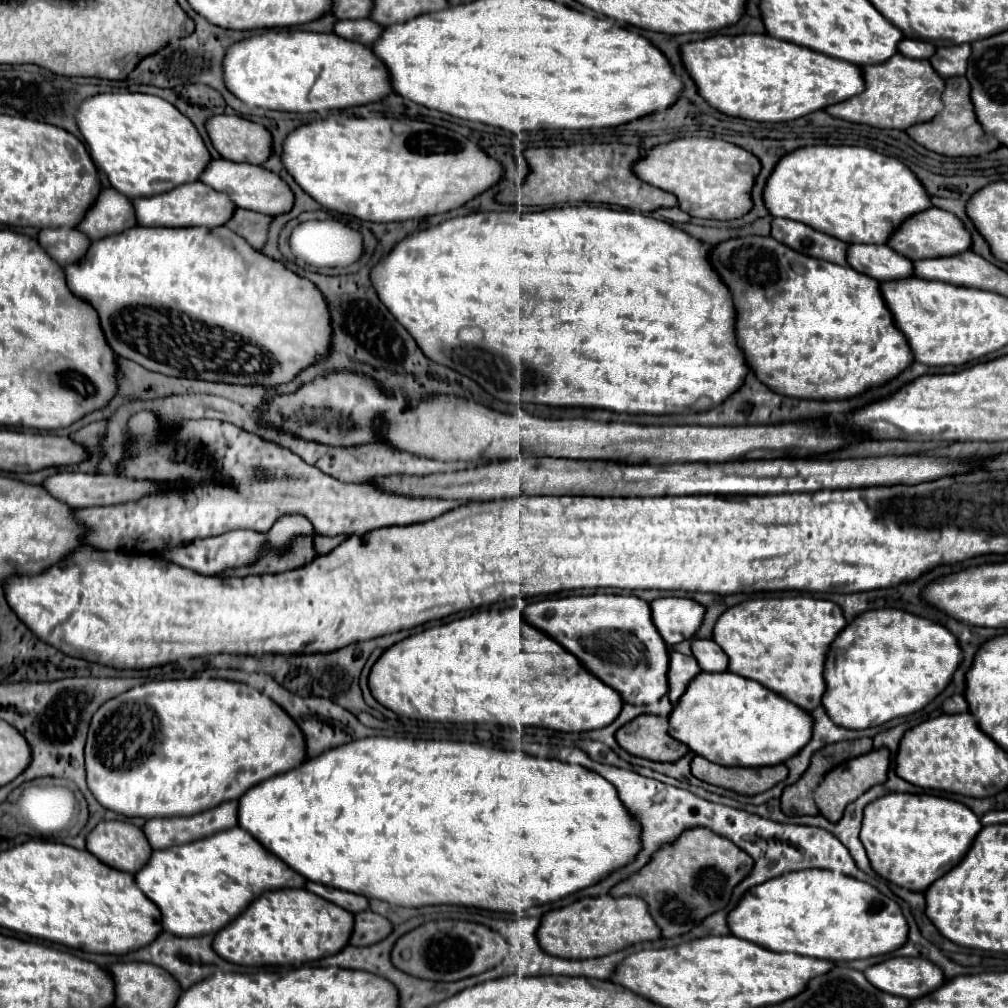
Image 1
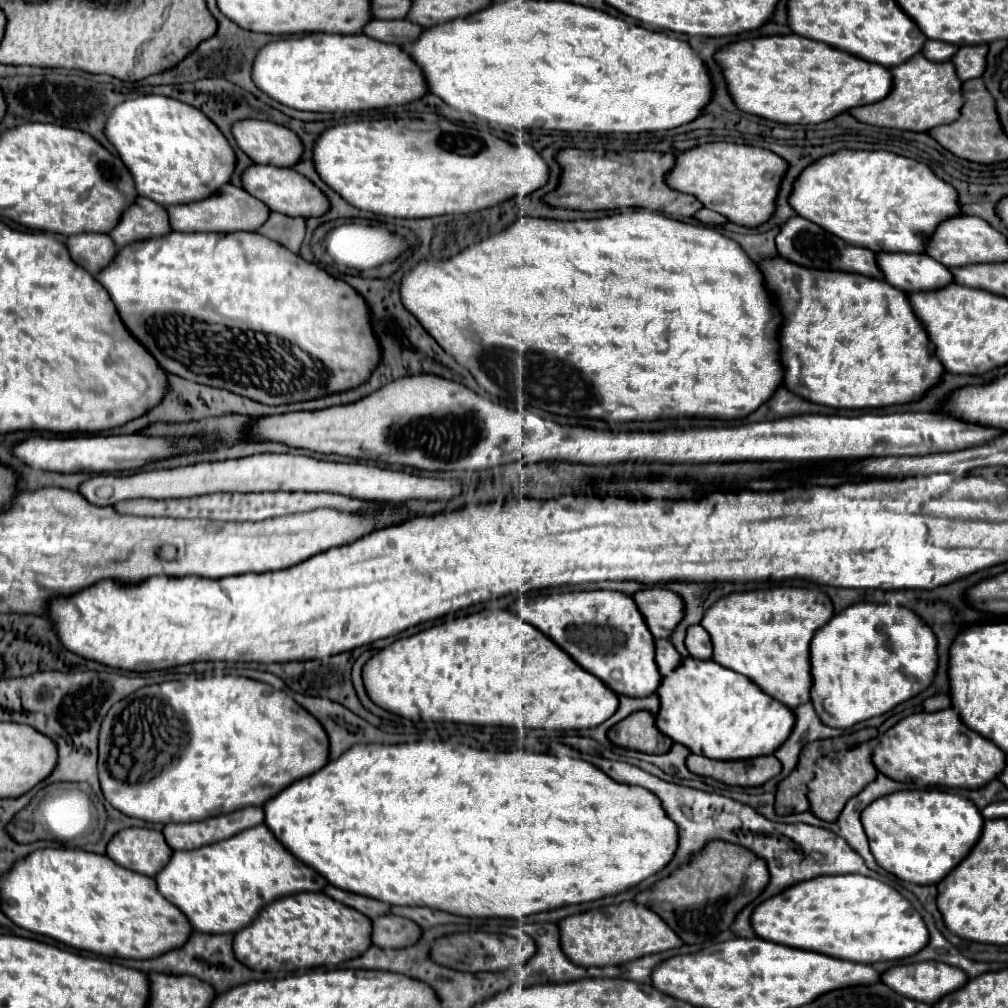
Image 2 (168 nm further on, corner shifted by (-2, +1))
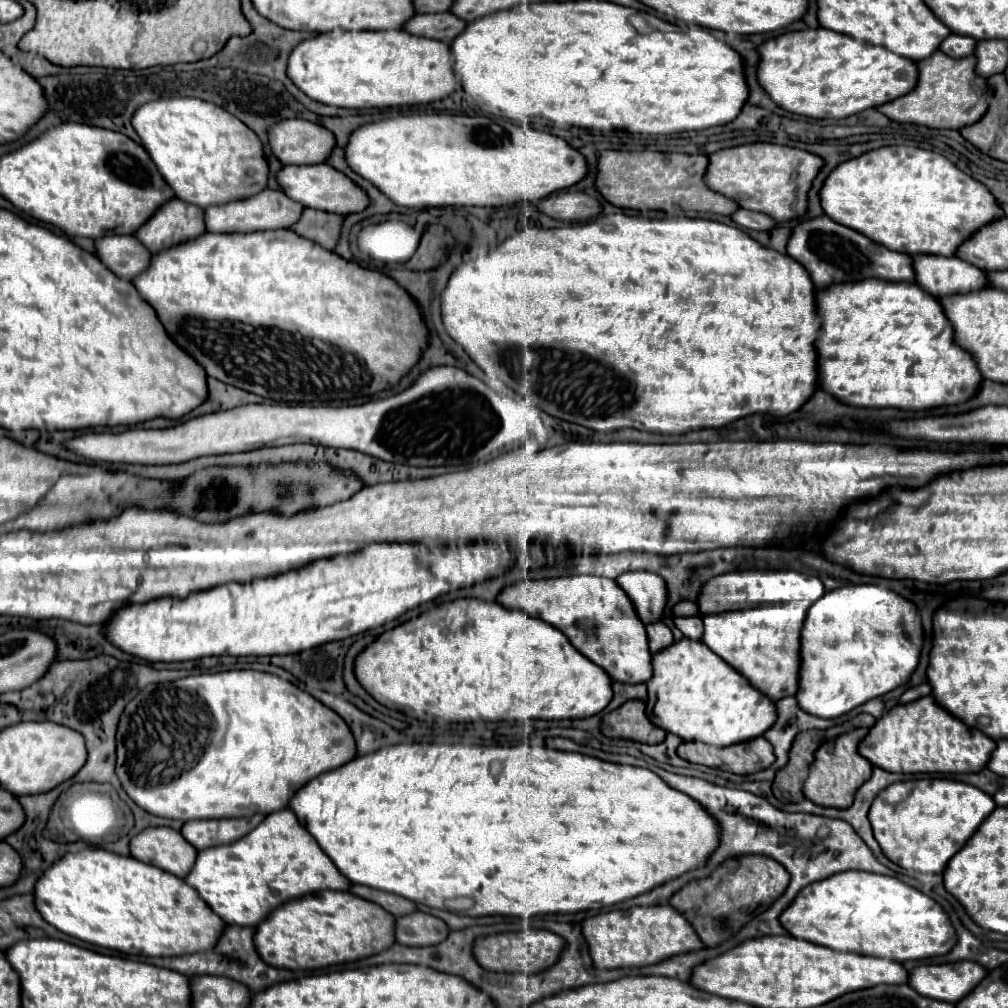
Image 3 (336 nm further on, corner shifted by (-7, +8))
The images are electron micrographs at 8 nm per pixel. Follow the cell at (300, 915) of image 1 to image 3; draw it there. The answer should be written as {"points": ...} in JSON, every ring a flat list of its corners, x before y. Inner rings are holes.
{"points":[[322,891,292,899,274,909,254,933,264,963,282,969,322,969,370,957,394,943,394,915,348,891]]}

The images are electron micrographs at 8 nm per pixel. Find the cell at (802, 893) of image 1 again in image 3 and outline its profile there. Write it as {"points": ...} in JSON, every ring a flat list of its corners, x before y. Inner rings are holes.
{"points":[[842,871,822,881,806,885,798,897,780,913,780,925,798,939,806,939,816,945,824,945,838,951,852,951,860,955,886,957,892,961,926,959,948,953,956,945,956,933,942,907,920,893,918,889,898,881,890,875,866,873,866,871]]}

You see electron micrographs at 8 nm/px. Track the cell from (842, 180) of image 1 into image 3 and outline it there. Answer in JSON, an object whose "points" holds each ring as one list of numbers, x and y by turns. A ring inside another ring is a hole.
{"points":[[910,145,880,147,834,167,818,191,824,213,894,251,950,257,982,225,1004,213,992,193,946,157]]}

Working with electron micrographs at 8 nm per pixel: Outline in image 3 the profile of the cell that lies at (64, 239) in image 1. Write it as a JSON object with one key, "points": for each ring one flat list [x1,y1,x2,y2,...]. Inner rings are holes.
{"points":[[106,235,94,241,98,259,120,279,132,279,150,263,150,251,132,235]]}

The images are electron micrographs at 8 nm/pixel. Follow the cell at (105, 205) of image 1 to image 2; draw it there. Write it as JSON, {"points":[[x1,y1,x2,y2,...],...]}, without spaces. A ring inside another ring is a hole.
{"points":[[137,198,135,204,125,210,121,222,115,230,111,230,109,236,121,250,131,242,159,238,169,232,173,232,173,228,169,226,169,214,165,214,165,206,149,198]]}

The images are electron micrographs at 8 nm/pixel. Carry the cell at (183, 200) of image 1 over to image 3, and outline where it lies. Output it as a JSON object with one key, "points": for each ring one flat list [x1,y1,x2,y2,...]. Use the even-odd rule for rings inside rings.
{"points":[[264,189,256,195,250,195,246,199,212,205,204,209,204,223,206,231,212,233,250,233,250,231,264,231,264,229,286,229,294,219,298,219,298,211,302,211,302,205,288,199,282,191]]}

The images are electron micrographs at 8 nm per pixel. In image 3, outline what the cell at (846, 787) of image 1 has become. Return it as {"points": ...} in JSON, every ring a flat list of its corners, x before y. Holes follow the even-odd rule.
{"points":[[854,729,852,733,840,735,834,741,822,743,822,747,816,751,816,759,810,765,808,779,804,783,804,795,816,805,822,807,836,807,836,809,846,809,852,803,852,793,866,783,872,775,872,765,868,759,862,759,858,753,858,743,868,735,868,729]]}

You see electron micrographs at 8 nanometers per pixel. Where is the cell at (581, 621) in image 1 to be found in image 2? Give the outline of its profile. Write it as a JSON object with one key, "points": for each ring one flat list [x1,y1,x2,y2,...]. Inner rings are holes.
{"points":[[613,590,521,596,511,610,557,642,581,668,601,678,615,694,641,698,659,688,661,676,655,664,653,636,631,596]]}

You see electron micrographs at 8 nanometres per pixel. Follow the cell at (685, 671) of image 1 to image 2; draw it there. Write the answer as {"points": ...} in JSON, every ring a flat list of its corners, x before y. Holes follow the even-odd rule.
{"points":[[667,638,655,640,655,662,657,662,657,666,661,664,661,674,667,674,675,666,679,666,681,656,679,656,679,652,673,648,673,644]]}

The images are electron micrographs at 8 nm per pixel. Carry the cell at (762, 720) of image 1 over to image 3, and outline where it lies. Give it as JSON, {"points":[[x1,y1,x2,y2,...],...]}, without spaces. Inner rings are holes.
{"points":[[682,639,670,645,666,651,660,651,652,657,654,675,648,681,648,715,654,725,682,737,684,741,700,741,714,747,730,747,736,743,746,743,764,735,770,727,774,727,778,713,776,701,752,687,744,675,740,675,734,667,730,667,722,657,712,653,704,643]]}

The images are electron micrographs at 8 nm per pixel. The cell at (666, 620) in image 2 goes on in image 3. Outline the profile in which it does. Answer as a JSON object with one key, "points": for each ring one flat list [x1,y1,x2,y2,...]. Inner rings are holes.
{"points":[[634,571,620,575,616,583,626,591,626,595,630,595,638,617,646,625,662,621,668,603,668,589,666,581,660,575,648,571]]}

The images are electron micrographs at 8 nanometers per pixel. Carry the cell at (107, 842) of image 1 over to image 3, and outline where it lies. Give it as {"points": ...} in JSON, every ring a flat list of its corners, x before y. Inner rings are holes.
{"points":[[148,827,130,841,130,855,142,863,160,867,176,877,184,877,194,863,196,849,186,843,180,831,170,827]]}

